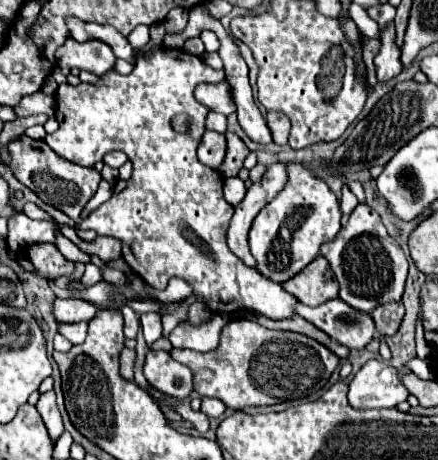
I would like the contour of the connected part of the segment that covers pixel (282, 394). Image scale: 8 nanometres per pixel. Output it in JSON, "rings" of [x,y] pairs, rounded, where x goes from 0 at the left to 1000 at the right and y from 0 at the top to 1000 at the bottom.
{"rings":[[[557,691],[527,698],[505,715],[500,750],[477,767],[450,767],[432,759],[390,759],[390,776],[413,793],[427,793],[441,811],[441,850],[459,863],[495,863],[527,889],[559,889],[587,880],[632,880],[669,867],[692,867],[742,841],[756,811],[774,793],[774,776],[742,750],[669,720],[623,720],[587,698]]]}

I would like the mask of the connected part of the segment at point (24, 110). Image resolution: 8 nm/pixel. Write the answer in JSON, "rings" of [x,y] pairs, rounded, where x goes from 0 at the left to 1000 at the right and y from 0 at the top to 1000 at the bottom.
{"rings":[[[84,198],[84,202],[57,207],[32,237],[41,254],[62,254],[91,246],[121,254],[128,248],[128,220],[121,207],[112,209]]]}

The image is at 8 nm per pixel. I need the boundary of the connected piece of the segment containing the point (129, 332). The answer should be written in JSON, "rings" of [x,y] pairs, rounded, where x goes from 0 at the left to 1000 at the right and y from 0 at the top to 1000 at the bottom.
{"rings":[[[290,663],[276,667],[276,680],[281,680],[281,693],[285,693],[285,733],[290,737],[308,737],[313,715],[317,715],[317,689],[313,689],[313,680],[299,667],[290,667]]]}

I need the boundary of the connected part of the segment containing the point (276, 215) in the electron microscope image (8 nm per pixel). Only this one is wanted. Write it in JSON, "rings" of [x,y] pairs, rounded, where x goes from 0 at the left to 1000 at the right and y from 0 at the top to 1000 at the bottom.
{"rings":[[[655,354],[655,407],[610,441],[568,502],[568,541],[587,563],[587,589],[623,615],[651,615],[728,559],[728,537],[760,524],[779,498],[779,454],[760,415],[687,354]]]}

